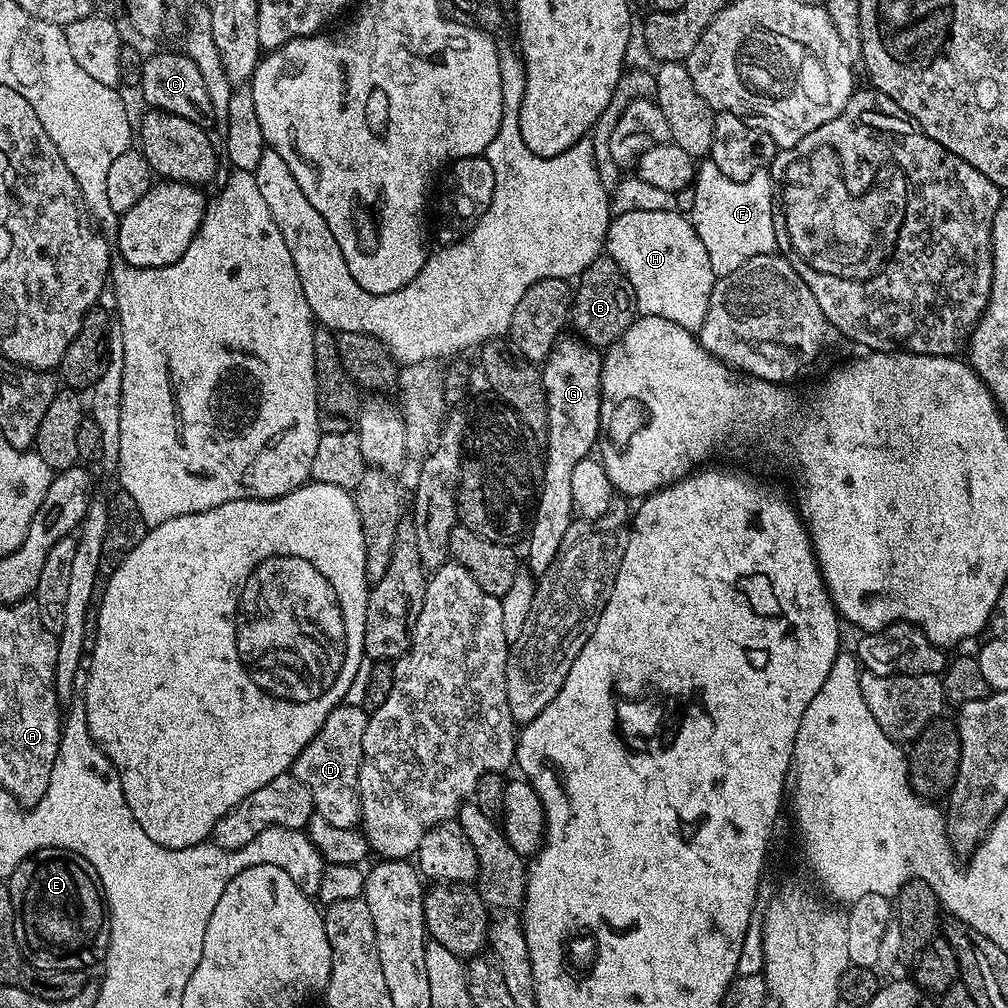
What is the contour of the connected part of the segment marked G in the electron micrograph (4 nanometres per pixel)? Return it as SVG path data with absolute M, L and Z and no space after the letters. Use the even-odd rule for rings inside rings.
M568 334L557 340L552 353L543 365L546 406L548 407L547 443L543 448L542 479L538 499L530 516L527 571L539 578L554 562L566 530L570 530L574 513L574 494L570 474L578 462L589 459L601 439L600 434L600 379L604 365L601 353L591 344Z

